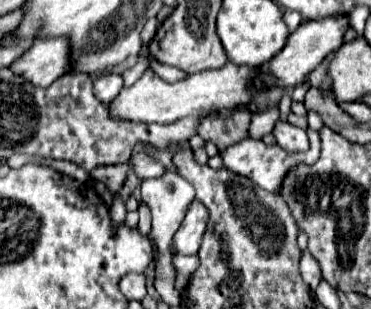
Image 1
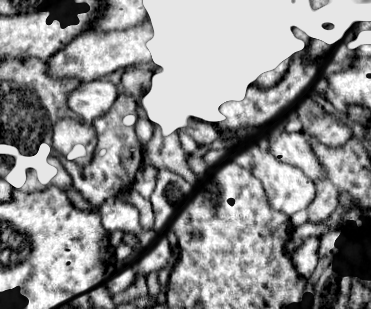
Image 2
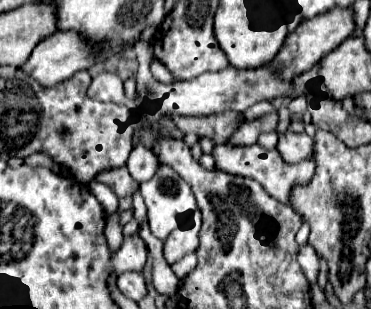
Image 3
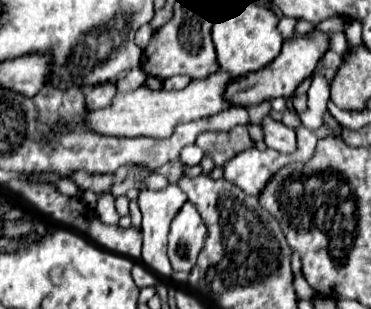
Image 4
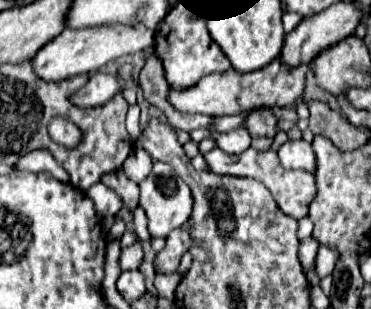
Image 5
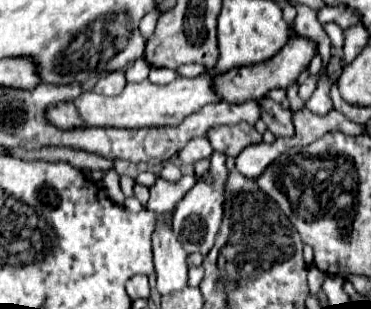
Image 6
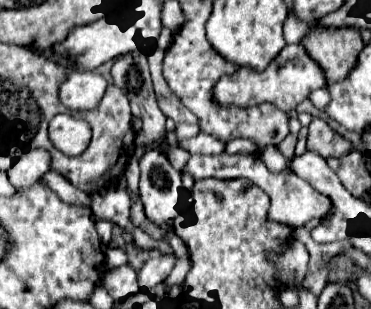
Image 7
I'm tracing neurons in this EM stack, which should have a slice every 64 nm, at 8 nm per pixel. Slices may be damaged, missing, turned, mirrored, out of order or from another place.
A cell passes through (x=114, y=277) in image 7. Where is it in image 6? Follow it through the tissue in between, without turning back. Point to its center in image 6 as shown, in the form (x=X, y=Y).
(x=137, y=287)

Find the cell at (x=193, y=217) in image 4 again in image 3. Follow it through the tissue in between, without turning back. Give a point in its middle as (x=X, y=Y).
(x=184, y=241)

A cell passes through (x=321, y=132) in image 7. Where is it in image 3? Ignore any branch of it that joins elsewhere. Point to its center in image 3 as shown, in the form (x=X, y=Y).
(x=353, y=132)

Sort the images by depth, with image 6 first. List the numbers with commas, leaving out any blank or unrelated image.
6, 4, 1, 3, 5, 2, 7

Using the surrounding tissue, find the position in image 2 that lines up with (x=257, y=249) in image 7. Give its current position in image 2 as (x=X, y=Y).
(x=249, y=240)

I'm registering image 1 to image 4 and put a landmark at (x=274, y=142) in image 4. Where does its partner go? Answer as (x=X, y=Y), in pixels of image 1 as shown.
(x=280, y=133)

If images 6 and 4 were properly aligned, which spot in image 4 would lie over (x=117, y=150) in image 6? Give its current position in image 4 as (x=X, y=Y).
(x=109, y=162)

